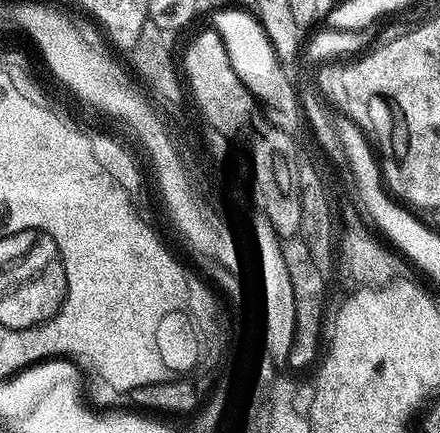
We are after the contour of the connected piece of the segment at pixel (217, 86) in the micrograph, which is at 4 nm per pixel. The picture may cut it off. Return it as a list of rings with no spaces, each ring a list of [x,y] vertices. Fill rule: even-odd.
[[[200,30],[199,40],[191,41],[184,52],[186,74],[190,75],[196,95],[204,105],[209,120],[217,128],[223,128],[225,135],[236,138],[236,130],[244,124],[248,114],[258,114],[258,101],[252,91],[234,74],[234,66],[230,66],[230,54],[226,54],[226,46],[215,30]]]

